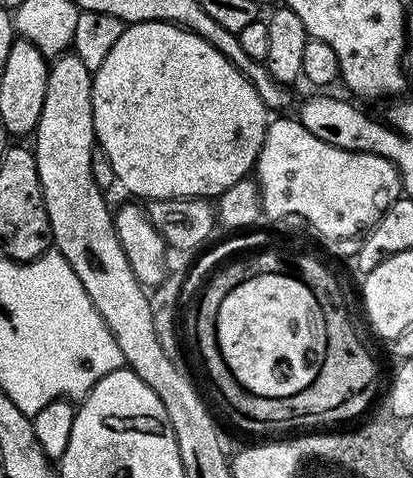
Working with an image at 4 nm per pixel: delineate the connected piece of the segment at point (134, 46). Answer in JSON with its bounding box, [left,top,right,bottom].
[91,21,269,201]

